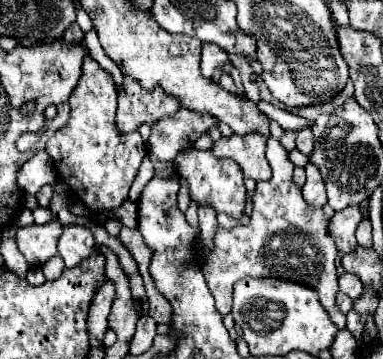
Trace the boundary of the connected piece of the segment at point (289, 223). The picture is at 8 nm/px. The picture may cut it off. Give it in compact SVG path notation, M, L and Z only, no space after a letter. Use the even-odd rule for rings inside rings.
M275 137L267 139L267 159L273 169L273 177L269 181L257 181L249 225L215 229L215 247L203 265L205 283L215 297L215 307L221 315L231 313L233 285L241 277L277 277L315 289L319 303L329 313L335 327L341 331L345 329L345 313L341 313L335 305L339 293L335 267L337 247L329 235L329 217L325 217L323 209L311 207L303 199L301 187L297 187L293 181L295 165L287 159L285 147Z

